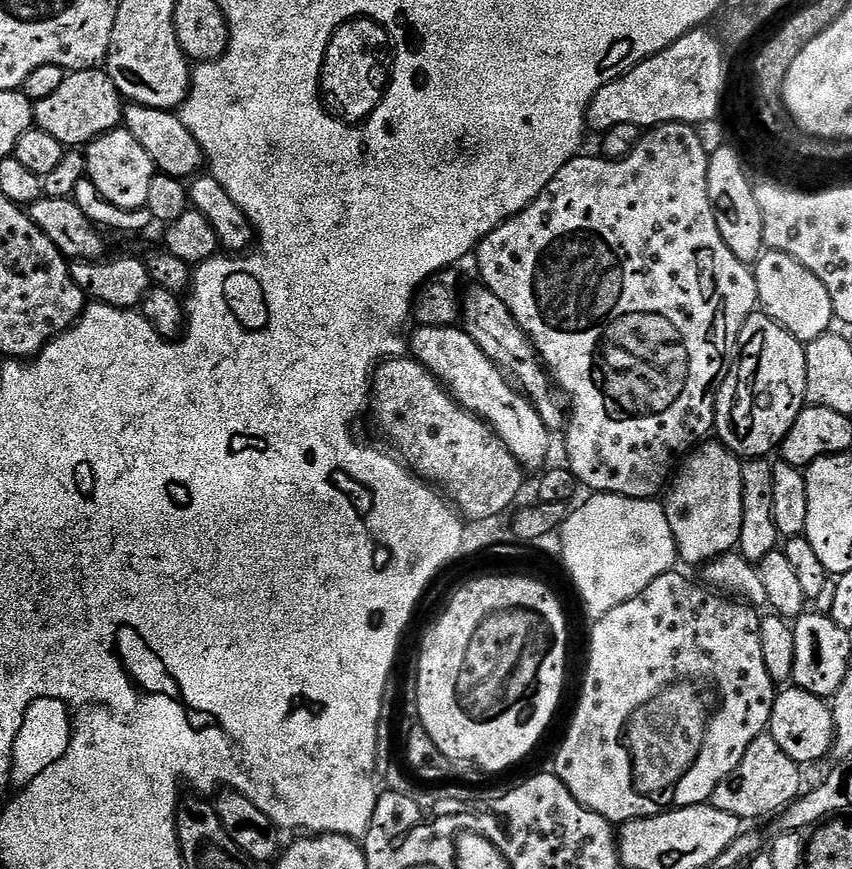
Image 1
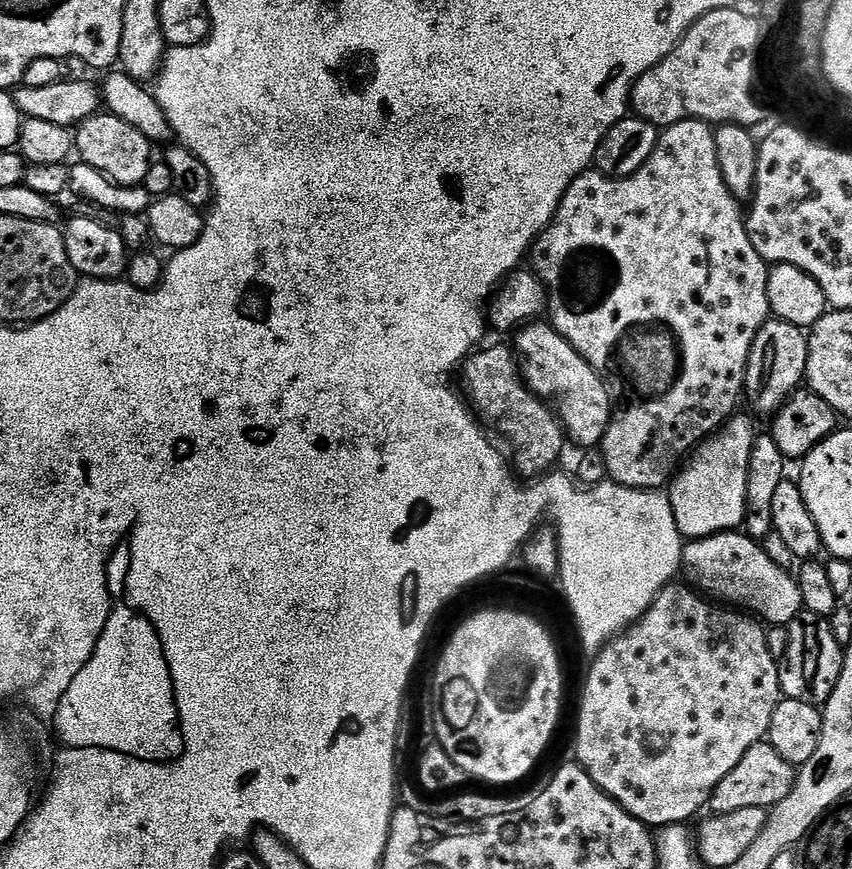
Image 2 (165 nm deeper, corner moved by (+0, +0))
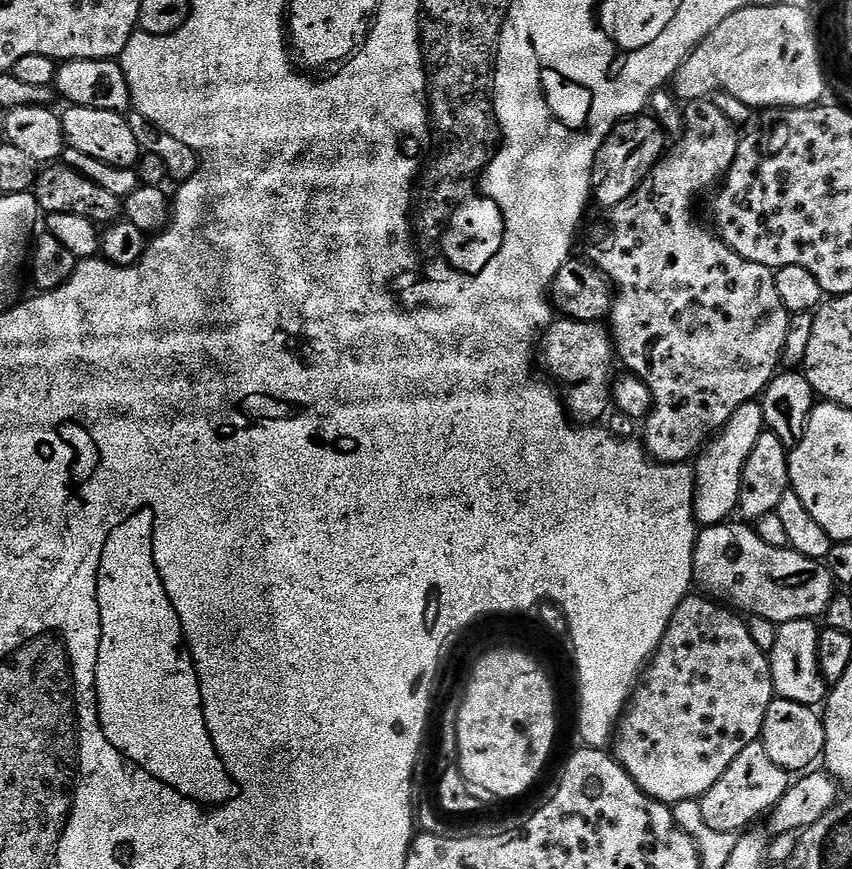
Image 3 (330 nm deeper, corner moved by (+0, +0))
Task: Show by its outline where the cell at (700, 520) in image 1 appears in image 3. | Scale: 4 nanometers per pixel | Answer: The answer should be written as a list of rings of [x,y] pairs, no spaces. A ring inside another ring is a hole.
[[[759,401],[743,403],[727,420],[727,424],[705,445],[694,464],[693,515],[704,526],[725,523],[737,511],[740,502],[741,474],[754,443],[765,431],[763,405]]]

